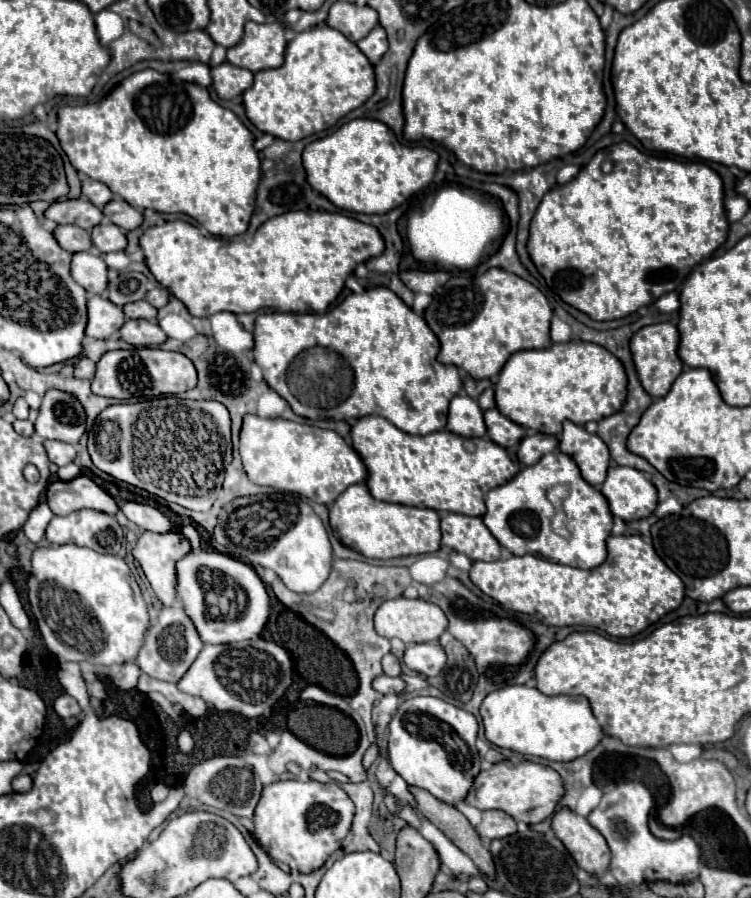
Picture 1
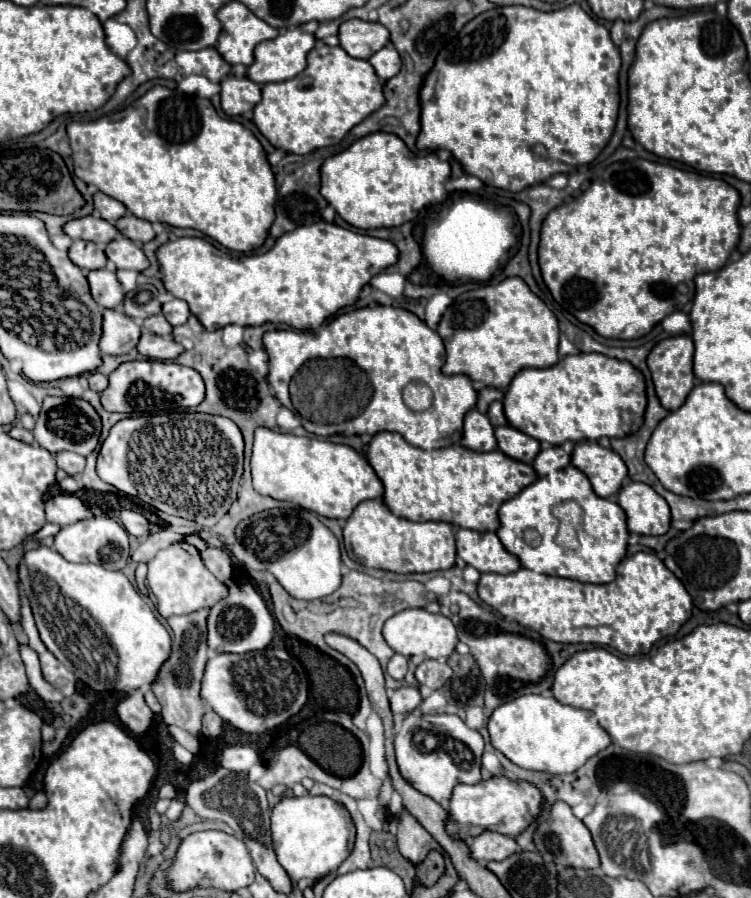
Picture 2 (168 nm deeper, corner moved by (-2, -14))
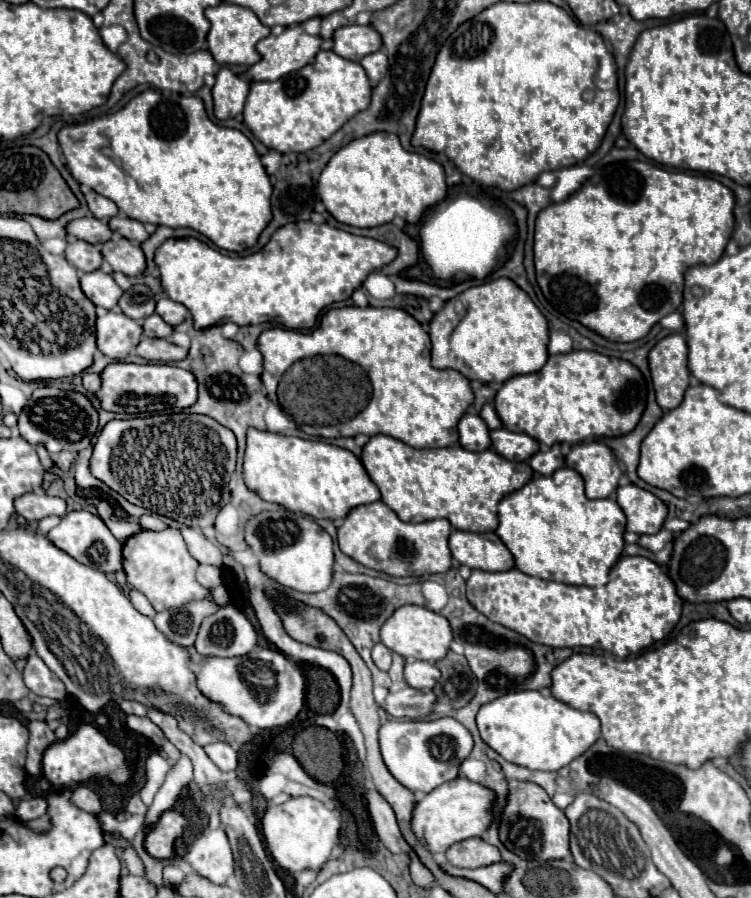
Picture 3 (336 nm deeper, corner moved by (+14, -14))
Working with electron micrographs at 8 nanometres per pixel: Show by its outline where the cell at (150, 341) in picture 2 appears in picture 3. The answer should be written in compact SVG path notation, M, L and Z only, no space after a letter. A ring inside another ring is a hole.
M142 338L136 346L136 354L152 362L176 362L182 360L188 354L188 350L166 342L164 338Z

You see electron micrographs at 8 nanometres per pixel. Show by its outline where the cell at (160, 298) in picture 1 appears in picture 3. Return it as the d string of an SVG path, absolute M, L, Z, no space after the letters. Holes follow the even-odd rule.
M160 298L160 300L156 302L156 314L158 314L166 324L178 326L180 322L184 322L188 310L186 310L182 304L178 304L178 302L170 300L170 298Z

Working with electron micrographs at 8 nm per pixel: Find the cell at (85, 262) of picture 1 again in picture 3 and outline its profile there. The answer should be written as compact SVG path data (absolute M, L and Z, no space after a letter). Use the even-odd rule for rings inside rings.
M102 268L82 274L80 288L88 296L88 300L92 300L94 306L102 308L114 308L118 298L122 296L120 286L112 280L110 274L102 272Z

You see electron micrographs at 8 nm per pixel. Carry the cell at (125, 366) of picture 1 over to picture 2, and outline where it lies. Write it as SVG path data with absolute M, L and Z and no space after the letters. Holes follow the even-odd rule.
M134 360L120 364L110 374L110 384L102 392L102 406L108 412L126 412L138 416L154 416L178 408L198 406L204 400L202 376L188 366L160 360Z

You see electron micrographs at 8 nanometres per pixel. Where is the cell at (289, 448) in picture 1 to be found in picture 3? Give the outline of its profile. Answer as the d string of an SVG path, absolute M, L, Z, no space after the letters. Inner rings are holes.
M250 428L246 432L246 452L244 452L242 474L244 474L244 484L248 486L248 490L258 494L262 500L276 502L292 512L302 512L312 518L338 520L338 518L344 518L352 508L360 504L370 504L370 502L380 500L380 492L376 484L370 480L362 462L350 450L344 450L320 440L304 440L304 438L282 436L282 434Z

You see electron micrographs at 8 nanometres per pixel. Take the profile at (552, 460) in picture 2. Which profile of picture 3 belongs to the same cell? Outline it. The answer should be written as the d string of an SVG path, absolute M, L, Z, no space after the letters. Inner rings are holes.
M552 446L552 448L544 448L544 450L538 450L530 460L528 460L530 468L536 472L536 474L542 474L542 476L552 476L554 470L558 470L560 466L564 466L564 456L560 454L560 446Z

